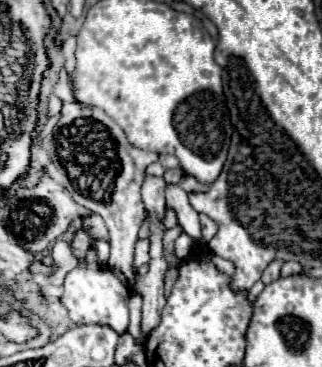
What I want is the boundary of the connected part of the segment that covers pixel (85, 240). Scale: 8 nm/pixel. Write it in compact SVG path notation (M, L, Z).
M80 228L80 230L76 230L76 234L74 234L72 242L70 242L72 254L78 258L80 266L84 266L84 256L86 256L86 252L94 248L92 240L94 240L94 236L90 234L90 230L86 230L86 228Z

